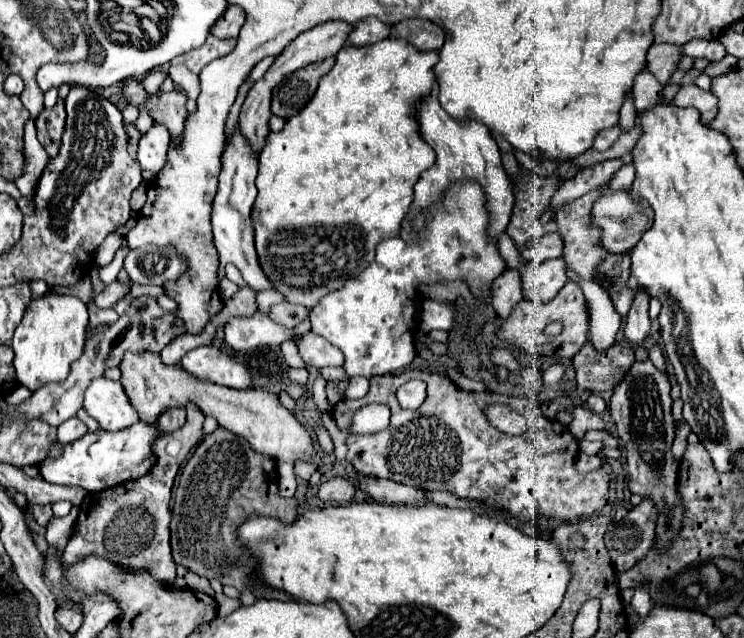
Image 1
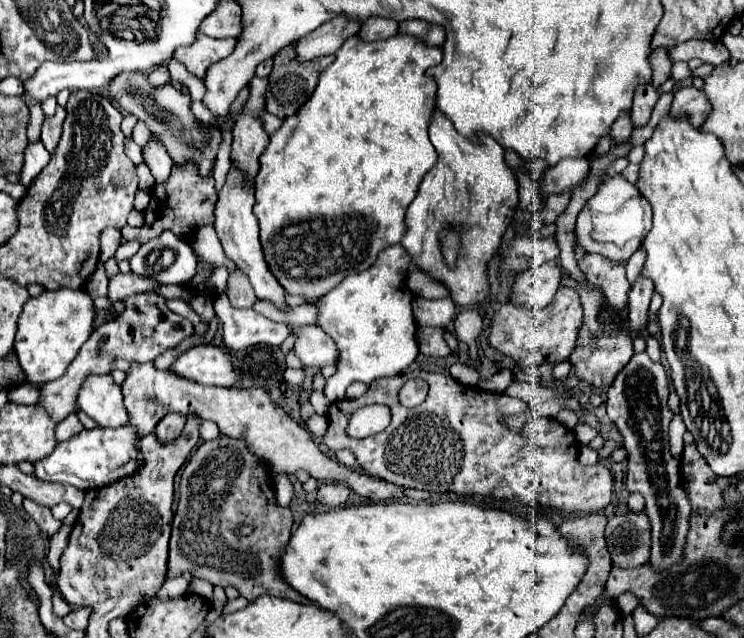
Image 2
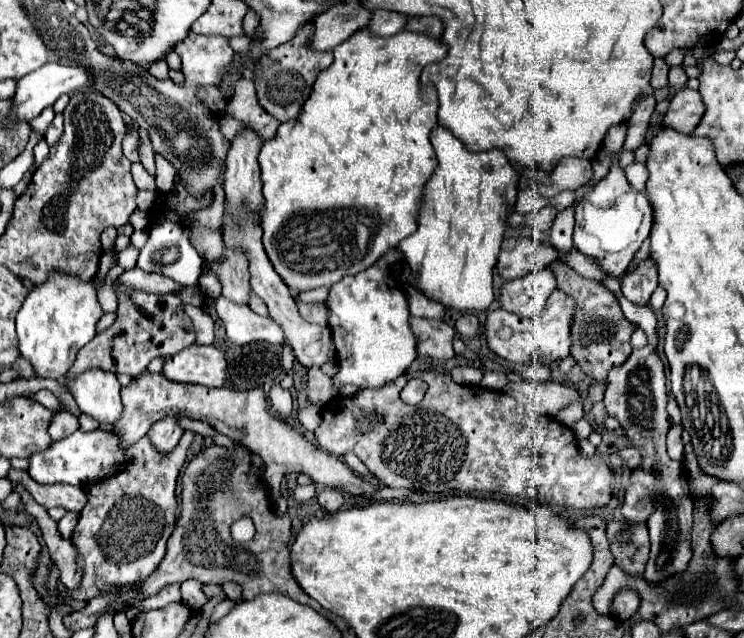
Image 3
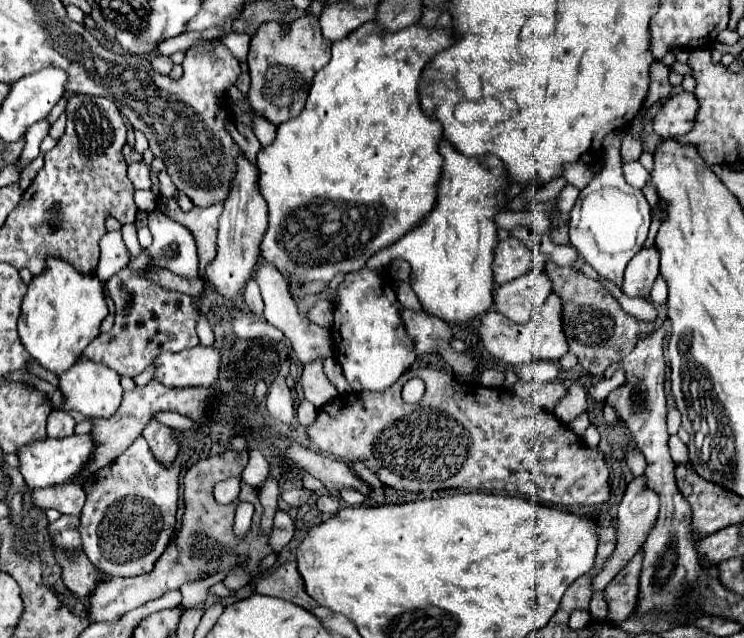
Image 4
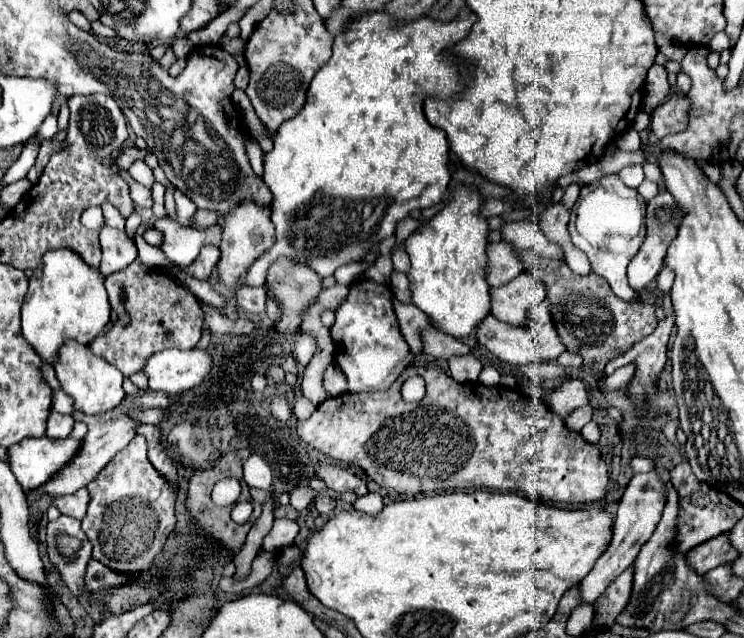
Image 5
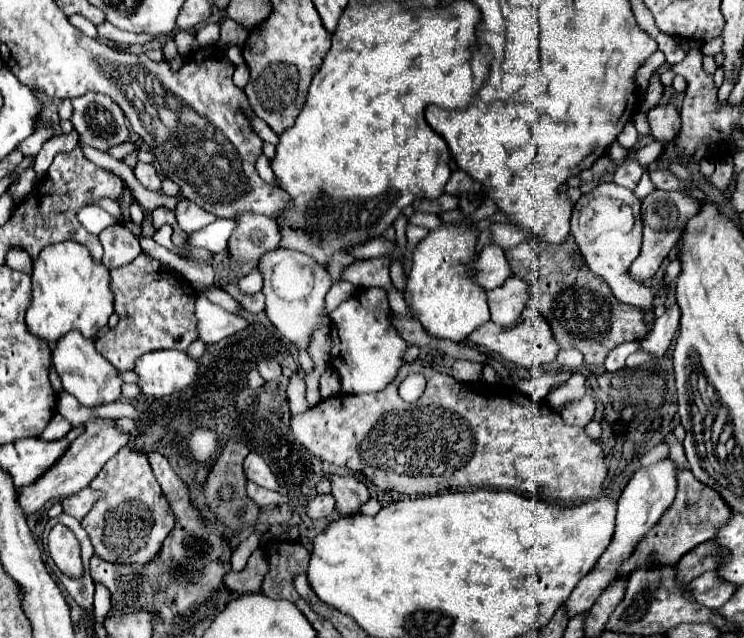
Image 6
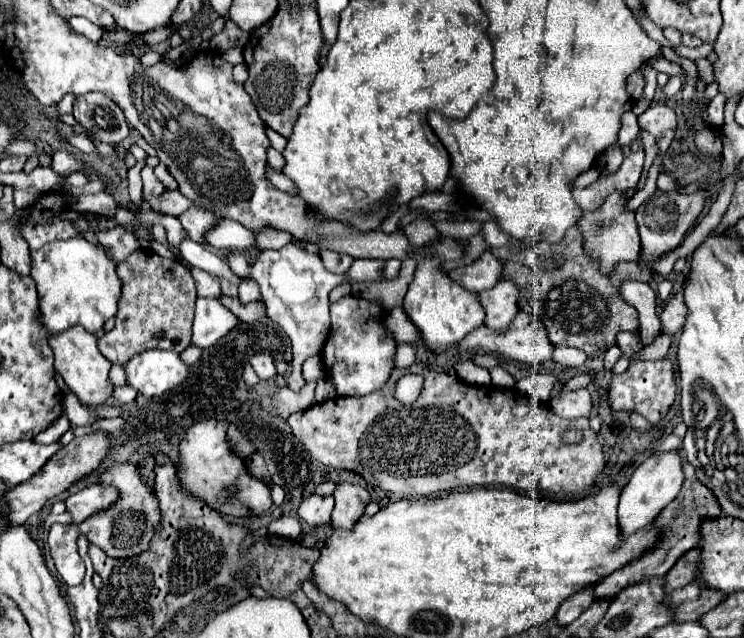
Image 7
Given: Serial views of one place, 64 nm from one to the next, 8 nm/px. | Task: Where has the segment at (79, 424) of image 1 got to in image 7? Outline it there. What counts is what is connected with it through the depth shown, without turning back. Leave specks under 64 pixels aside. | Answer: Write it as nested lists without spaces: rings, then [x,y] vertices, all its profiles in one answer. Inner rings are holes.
[[[60,416],[52,426],[48,426],[44,432],[40,432],[38,436],[34,436],[34,442],[38,442],[38,444],[52,444],[52,442],[56,442],[66,430],[70,430],[68,418],[66,418],[66,416]]]

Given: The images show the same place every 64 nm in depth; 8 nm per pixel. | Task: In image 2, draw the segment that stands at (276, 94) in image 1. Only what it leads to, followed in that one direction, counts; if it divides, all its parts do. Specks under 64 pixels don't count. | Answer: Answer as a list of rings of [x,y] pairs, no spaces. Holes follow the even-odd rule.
[[[288,44],[286,48],[282,48],[282,52],[276,52],[272,56],[272,62],[274,62],[274,66],[272,66],[272,72],[268,76],[270,86],[264,94],[264,102],[266,102],[266,110],[270,114],[284,120],[284,118],[296,114],[298,108],[312,96],[320,72],[334,62],[334,56],[322,56],[322,58],[316,58],[316,60],[310,60],[310,62],[298,62],[294,44]]]

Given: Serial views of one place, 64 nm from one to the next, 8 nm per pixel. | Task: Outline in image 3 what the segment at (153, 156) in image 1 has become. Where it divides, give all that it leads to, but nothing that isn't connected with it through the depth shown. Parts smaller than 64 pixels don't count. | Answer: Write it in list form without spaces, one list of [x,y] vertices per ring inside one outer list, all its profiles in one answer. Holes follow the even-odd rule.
[[[156,153],[154,160],[156,168],[155,181],[156,186],[158,186],[158,192],[160,192],[160,194],[166,194],[166,192],[170,192],[172,186],[174,186],[174,166]]]

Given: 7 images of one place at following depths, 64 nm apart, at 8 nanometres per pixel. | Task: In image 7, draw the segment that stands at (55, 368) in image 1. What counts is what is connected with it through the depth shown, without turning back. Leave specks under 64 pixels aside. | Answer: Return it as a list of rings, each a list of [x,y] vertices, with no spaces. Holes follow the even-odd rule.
[[[76,236],[70,240],[56,240],[38,250],[30,250],[30,266],[32,266],[30,276],[38,288],[38,300],[40,300],[40,312],[42,312],[40,322],[48,328],[50,334],[62,332],[74,324],[82,324],[88,332],[94,334],[104,326],[108,318],[116,316],[122,284],[120,284],[120,278],[116,276],[116,260],[108,256],[102,244],[92,244],[82,236]]]

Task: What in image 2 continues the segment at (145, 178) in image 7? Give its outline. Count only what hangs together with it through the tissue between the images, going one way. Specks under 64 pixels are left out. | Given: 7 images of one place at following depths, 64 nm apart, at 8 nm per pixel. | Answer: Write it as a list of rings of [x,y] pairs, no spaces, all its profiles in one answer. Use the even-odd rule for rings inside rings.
[[[146,164],[136,166],[136,176],[138,176],[138,188],[140,190],[152,190],[154,188],[154,176],[150,174]]]

